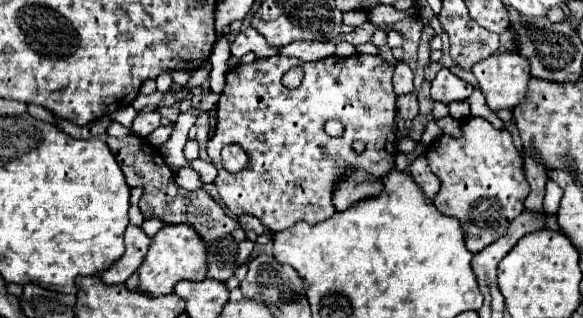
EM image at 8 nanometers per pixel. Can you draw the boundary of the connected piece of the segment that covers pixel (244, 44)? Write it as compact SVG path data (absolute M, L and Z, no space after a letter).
M247 28L247 30L241 30L235 42L231 44L231 56L241 58L247 52L253 52L257 58L267 58L267 56L275 56L279 48L267 44L267 40L255 28Z

